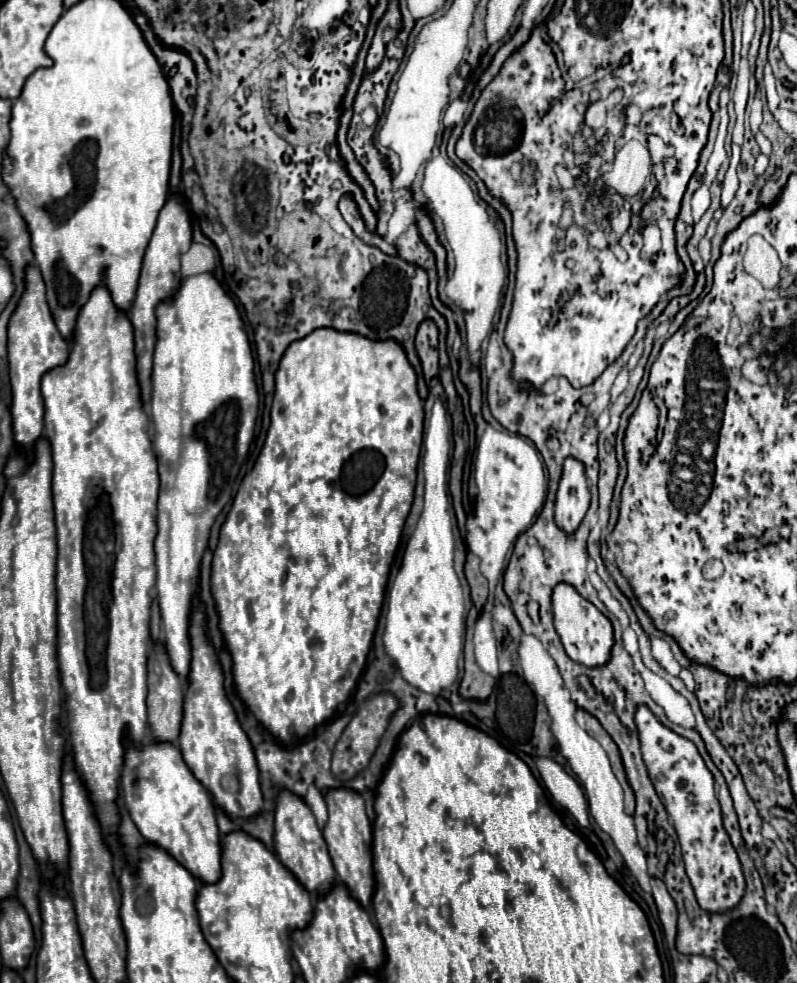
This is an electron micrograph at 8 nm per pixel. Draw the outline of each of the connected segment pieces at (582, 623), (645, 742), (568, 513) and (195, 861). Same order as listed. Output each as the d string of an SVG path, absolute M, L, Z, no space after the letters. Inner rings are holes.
M559 583L553 591L553 619L555 629L567 655L585 667L603 667L611 659L611 647L615 643L611 621L587 599L583 599L571 585Z
M647 705L637 707L635 723L639 729L643 761L647 765L653 787L661 797L661 803L673 817L673 825L683 851L683 861L687 867L687 877L695 889L699 905L709 913L733 909L743 897L745 879L739 857L723 827L721 807L715 795L711 771L701 759L697 747L689 739L679 737L677 733L667 729ZM669 747L673 749L673 753L667 751Z
M568 457L563 463L555 499L554 520L557 527L561 527L567 533L573 533L583 521L589 505L591 493L587 485L585 465Z
M145 743L139 749L127 747L121 791L133 823L147 843L167 851L201 883L217 883L221 879L221 835L215 821L215 805L175 745Z

